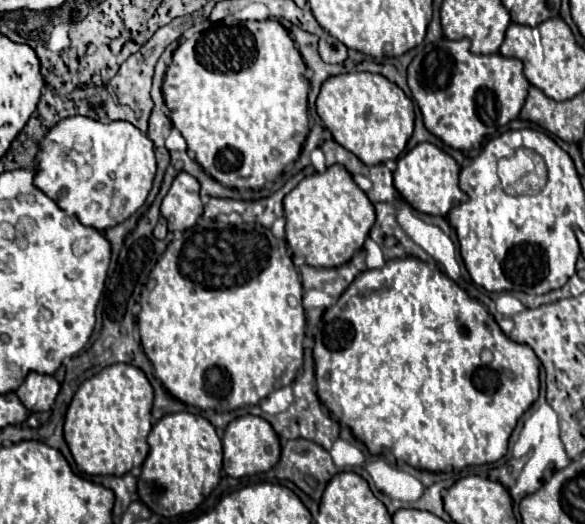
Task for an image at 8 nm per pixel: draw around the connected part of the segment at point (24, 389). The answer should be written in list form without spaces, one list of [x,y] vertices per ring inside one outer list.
[[[30,372],[26,380],[18,386],[16,396],[30,412],[46,412],[52,408],[58,390],[60,390],[60,384],[56,382],[54,376]]]

